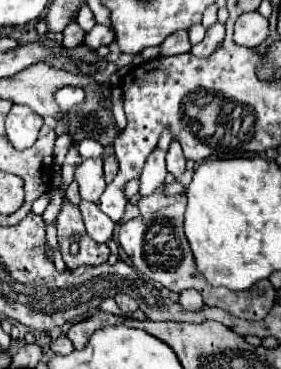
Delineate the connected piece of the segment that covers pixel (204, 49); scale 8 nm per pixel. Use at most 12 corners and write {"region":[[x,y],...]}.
{"region":[[225,26],[207,28],[203,42],[193,46],[195,56],[211,56],[225,38]]}

